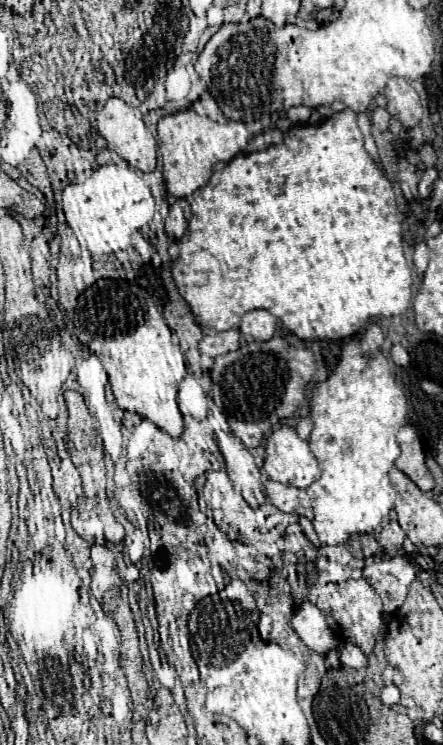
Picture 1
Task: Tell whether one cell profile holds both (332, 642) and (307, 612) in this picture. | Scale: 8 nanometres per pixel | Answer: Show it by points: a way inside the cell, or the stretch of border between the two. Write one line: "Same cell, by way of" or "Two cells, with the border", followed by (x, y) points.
Same cell, by way of (317, 642)

